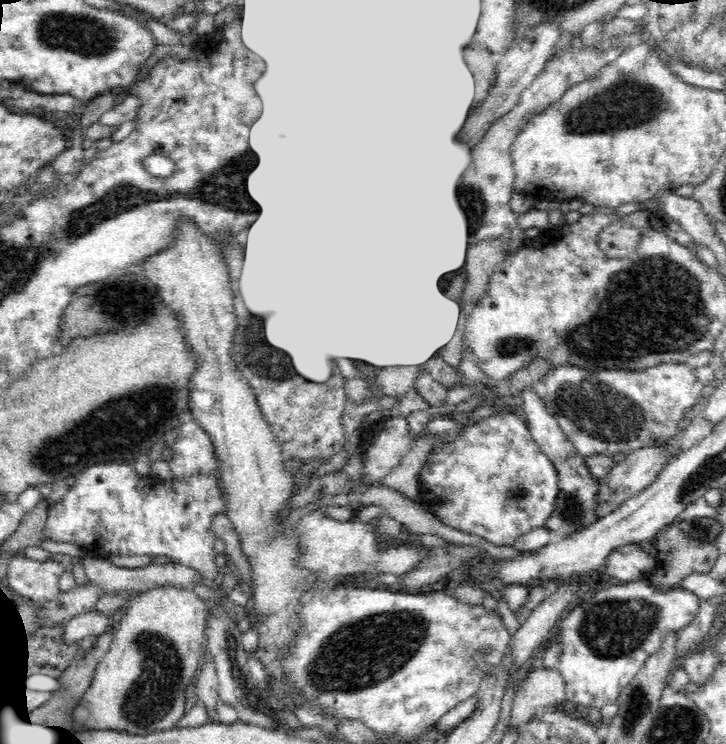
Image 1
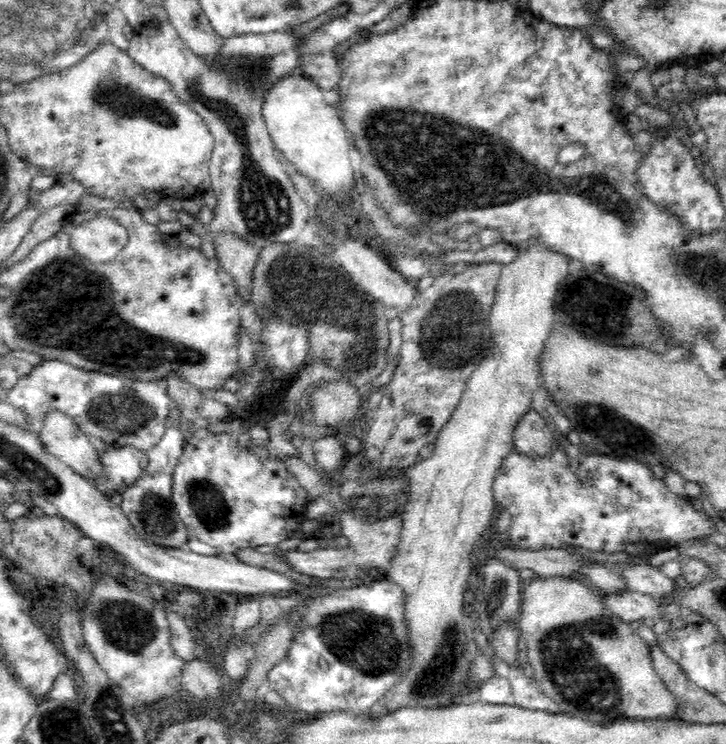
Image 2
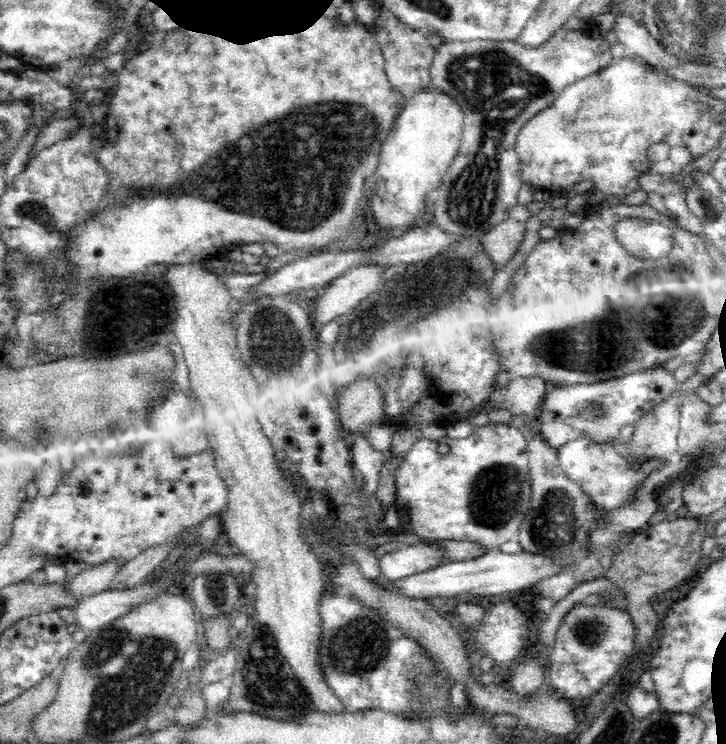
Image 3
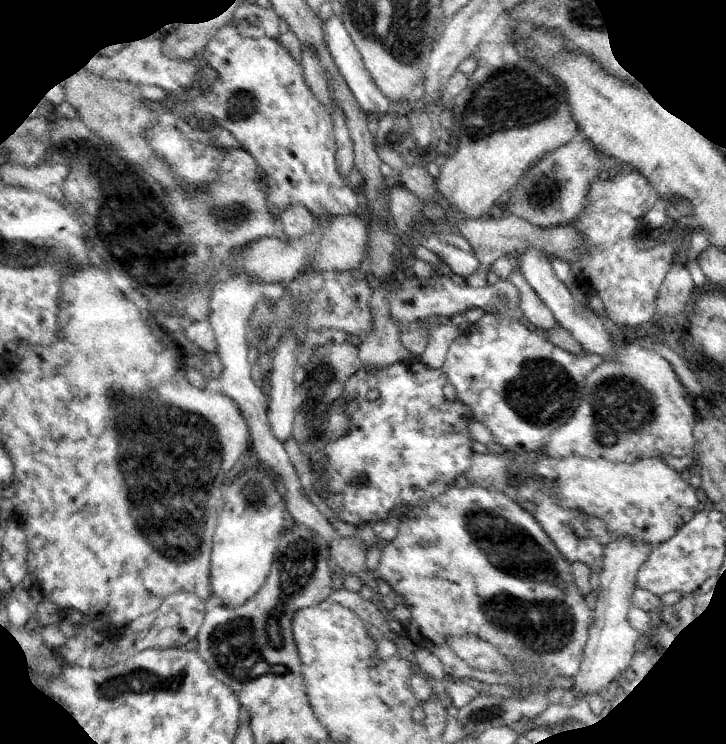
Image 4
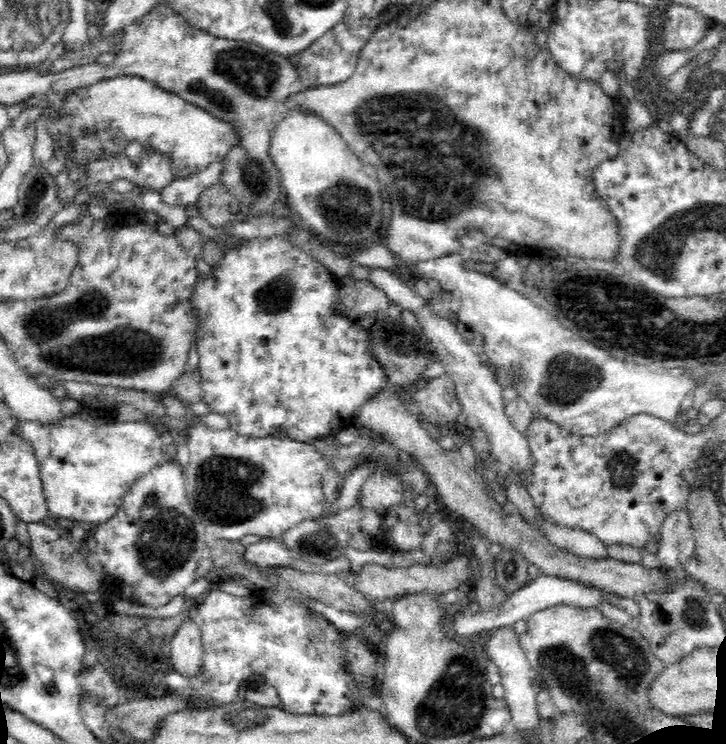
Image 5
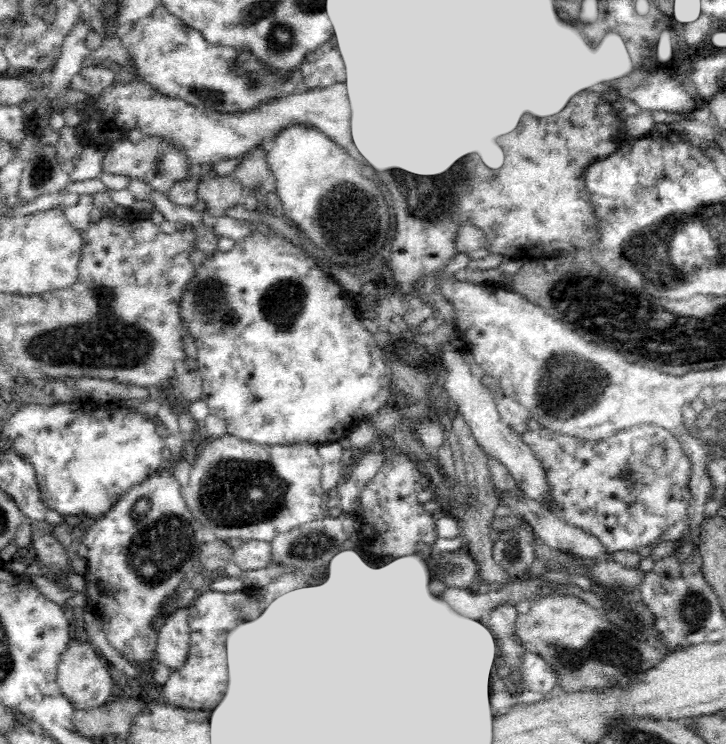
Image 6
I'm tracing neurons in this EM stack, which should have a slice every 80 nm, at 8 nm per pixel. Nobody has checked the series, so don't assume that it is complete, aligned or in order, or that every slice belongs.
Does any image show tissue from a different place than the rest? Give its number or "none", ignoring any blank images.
none

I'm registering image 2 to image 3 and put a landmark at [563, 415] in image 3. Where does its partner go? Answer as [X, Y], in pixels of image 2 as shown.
[146, 417]

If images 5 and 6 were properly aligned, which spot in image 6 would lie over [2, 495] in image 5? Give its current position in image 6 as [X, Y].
[0, 492]

